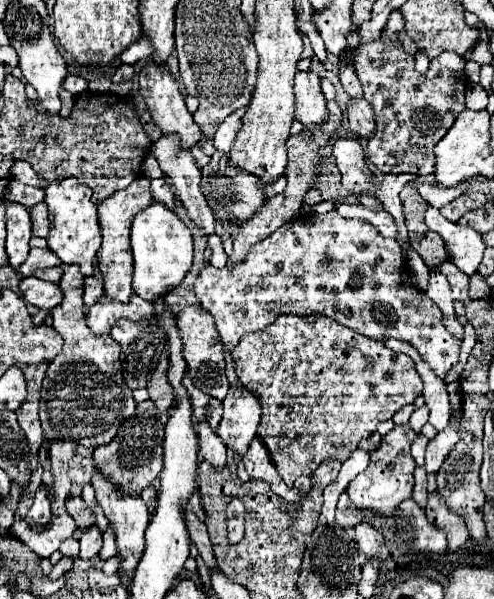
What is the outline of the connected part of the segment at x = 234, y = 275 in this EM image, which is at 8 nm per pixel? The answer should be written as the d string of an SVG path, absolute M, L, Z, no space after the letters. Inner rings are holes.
M329 211L325 215L299 215L297 219L287 221L269 237L253 245L245 261L235 269L205 267L195 281L195 295L201 307L205 307L215 317L221 339L229 349L233 349L245 333L267 327L279 313L293 313L327 315L341 325L377 341L389 337L407 341L419 351L419 355L429 363L439 379L445 379L449 369L459 359L461 339L447 331L437 305L423 291L411 287L409 271L401 255L399 243L395 239L383 237L371 223L361 219L343 219L335 211ZM313 255L331 257L333 261L329 265L323 265L323 261L313 259Z

